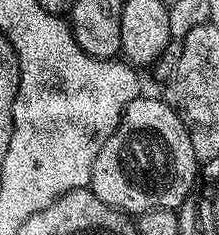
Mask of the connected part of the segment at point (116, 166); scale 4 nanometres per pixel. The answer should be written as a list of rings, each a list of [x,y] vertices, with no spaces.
[[[139,96],[128,104],[122,123],[108,136],[96,164],[92,164],[89,189],[104,204],[137,216],[152,208],[177,210],[195,189],[200,161],[192,150],[185,124],[161,97]]]

